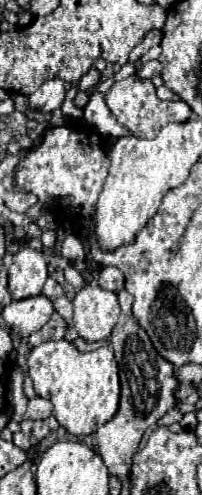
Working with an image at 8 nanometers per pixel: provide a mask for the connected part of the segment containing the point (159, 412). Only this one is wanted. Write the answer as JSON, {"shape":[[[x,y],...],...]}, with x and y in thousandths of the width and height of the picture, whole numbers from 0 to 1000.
{"shape":[[[624,586],[584,590],[584,614],[604,638],[594,651],[564,659],[535,703],[564,711],[594,743],[594,820],[574,840],[475,869],[475,893],[485,917],[535,941],[535,954],[604,966],[644,949],[644,925],[683,909],[713,869],[762,861],[832,828],[871,824],[871,788],[891,772],[861,760],[861,739],[762,707],[733,675],[653,638],[653,598]]]}

